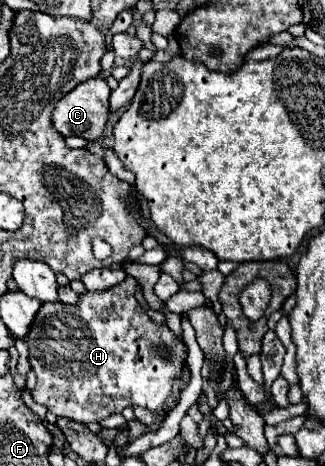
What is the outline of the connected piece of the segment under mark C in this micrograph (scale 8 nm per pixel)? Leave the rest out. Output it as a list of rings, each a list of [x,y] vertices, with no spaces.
[[[90,78],[70,90],[54,108],[52,124],[62,136],[80,136],[84,140],[98,140],[108,120],[108,96],[110,88],[104,78]]]

